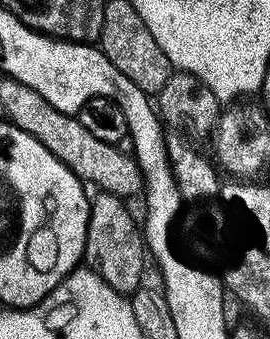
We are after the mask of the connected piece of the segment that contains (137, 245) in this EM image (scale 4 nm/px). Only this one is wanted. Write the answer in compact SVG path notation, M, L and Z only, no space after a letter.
M99 191L90 202L90 217L86 231L86 250L84 260L94 269L112 290L123 294L133 294L143 287L142 271L146 268L148 256L144 247L144 236L134 229L134 220L125 208L123 197L113 196L111 192Z

